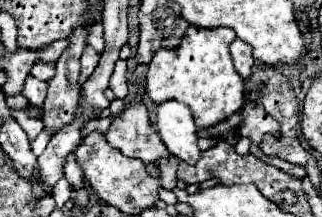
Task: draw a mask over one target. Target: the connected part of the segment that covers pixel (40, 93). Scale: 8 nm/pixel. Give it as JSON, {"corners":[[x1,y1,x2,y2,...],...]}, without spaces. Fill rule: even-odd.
{"corners":[[28,74,22,94,28,98,28,102,30,102,32,106,42,106,44,96,46,96,46,82,42,82,42,80,34,78,32,74]]}

